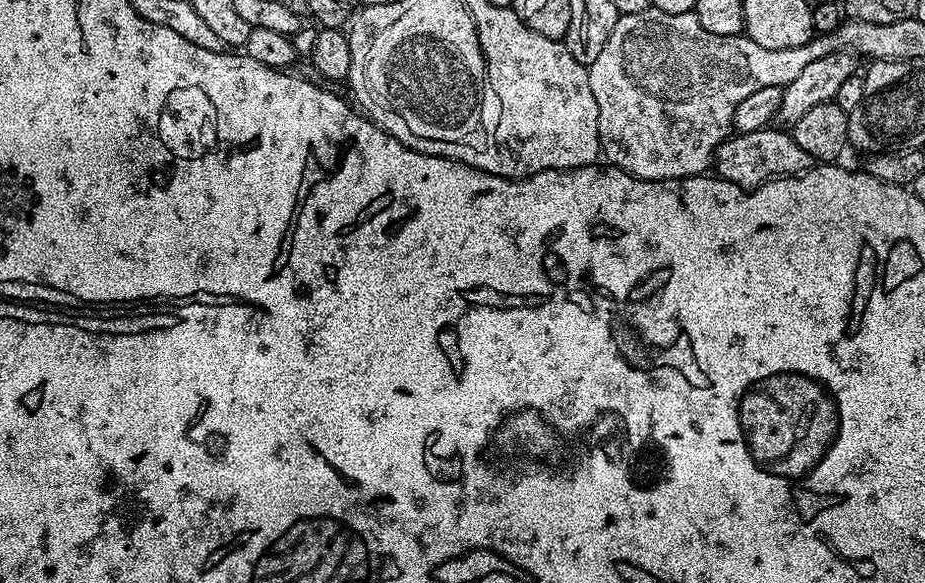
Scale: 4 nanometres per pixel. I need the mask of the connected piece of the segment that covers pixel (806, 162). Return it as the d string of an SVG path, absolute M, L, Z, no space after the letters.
M776 126L729 135L716 147L714 157L714 172L719 179L749 190L760 188L771 180L783 180L785 176L801 176L813 166L812 156L794 142L791 131Z

